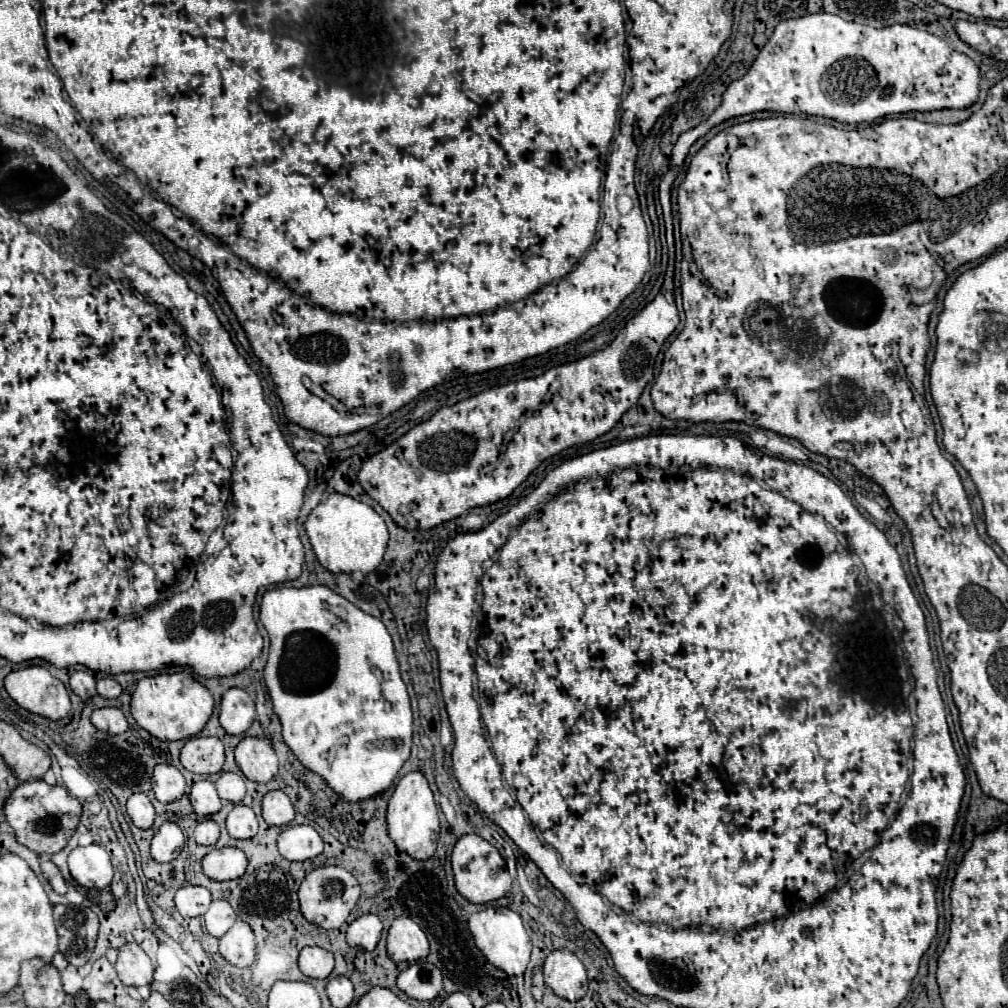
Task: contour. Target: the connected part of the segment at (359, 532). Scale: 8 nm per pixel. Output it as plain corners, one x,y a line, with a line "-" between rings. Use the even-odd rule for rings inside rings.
331,494
325,502
321,502
305,520
305,530
317,560
333,574
373,572
383,562
389,540
385,520
371,506
343,494

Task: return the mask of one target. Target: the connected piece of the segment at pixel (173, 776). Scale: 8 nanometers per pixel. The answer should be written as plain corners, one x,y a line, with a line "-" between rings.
159,764
151,776
155,798
163,804
179,800
185,794
185,778
173,764

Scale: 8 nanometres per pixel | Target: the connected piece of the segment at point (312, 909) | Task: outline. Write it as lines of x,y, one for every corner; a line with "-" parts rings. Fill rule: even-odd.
323,866
305,876
299,888
299,904
303,916
321,928
341,928
359,900
359,882
341,866

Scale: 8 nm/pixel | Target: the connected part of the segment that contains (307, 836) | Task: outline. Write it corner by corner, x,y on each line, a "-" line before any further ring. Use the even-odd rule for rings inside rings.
309,824
287,826
281,832
277,844
279,844
279,852
283,858
297,860
297,862
315,858
323,852
323,840
319,832

